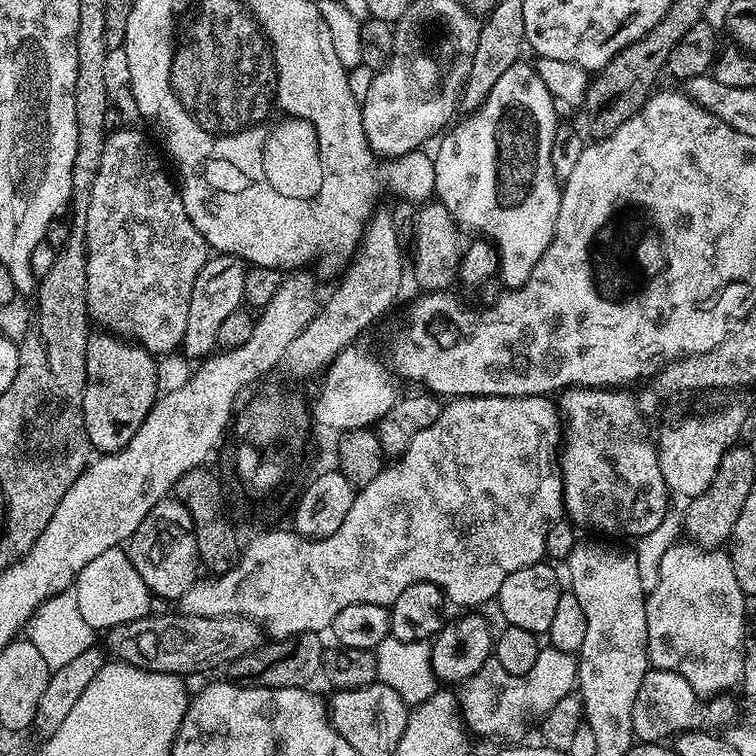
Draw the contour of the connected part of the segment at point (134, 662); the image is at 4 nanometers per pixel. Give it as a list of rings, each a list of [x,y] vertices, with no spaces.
[[[149,614],[103,633],[103,647],[121,664],[151,672],[165,672],[191,678],[195,672],[226,666],[231,660],[250,654],[265,643],[266,633],[258,620],[245,616],[156,616]]]

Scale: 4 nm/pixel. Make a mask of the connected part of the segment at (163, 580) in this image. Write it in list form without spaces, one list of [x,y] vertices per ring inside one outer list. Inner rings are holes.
[[[174,498],[160,500],[146,514],[128,541],[126,551],[151,595],[157,599],[160,597],[172,602],[179,601],[197,577],[196,568],[199,569],[200,563],[193,519],[190,518],[188,508]]]

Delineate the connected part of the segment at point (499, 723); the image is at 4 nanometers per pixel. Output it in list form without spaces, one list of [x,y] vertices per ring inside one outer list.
[[[548,646],[540,652],[532,671],[518,676],[507,673],[494,656],[487,658],[483,666],[465,681],[458,696],[467,729],[474,734],[492,736],[504,746],[521,745],[525,741],[525,717],[537,721],[549,712],[551,706],[573,693],[578,682],[577,663],[571,653]]]

